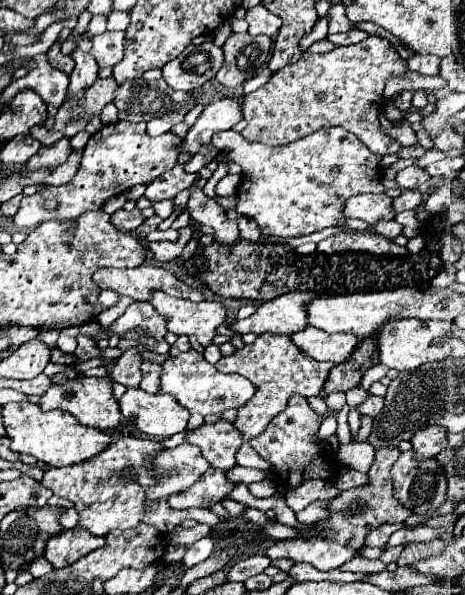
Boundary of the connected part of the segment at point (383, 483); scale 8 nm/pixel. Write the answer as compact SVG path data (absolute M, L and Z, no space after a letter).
M394 446L380 448L376 452L376 460L374 460L374 464L372 464L372 468L368 472L370 484L354 488L354 490L346 490L346 492L342 492L342 496L338 496L332 502L328 502L330 518L326 522L318 522L316 524L318 528L322 528L326 532L324 538L332 538L332 540L336 540L340 544L346 544L346 546L352 546L352 548L360 550L364 546L366 534L372 528L376 528L376 526L380 526L384 522L404 522L410 516L408 510L404 510L400 506L400 502L396 502L396 498L392 498L390 468L398 460L398 456L400 456L400 452Z

